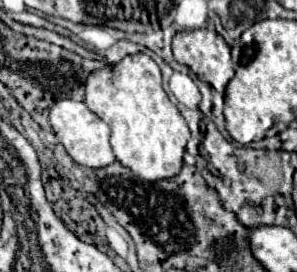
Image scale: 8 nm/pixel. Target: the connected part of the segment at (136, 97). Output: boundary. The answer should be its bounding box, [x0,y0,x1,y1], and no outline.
[85,55,191,181]

